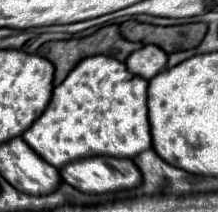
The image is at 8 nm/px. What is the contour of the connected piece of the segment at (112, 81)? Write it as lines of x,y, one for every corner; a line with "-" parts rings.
93,55
85,57
75,65
75,69
67,75
67,79
53,89
53,99
43,111
43,115
23,133
23,139
29,147
43,157
53,167
61,169
69,161
93,155
107,155
107,157
137,157
145,149
151,149
151,135
149,135
149,121
147,121
147,81
129,73
125,63
105,57

